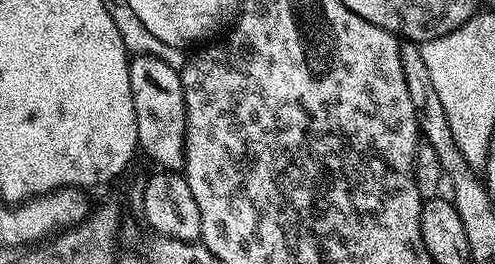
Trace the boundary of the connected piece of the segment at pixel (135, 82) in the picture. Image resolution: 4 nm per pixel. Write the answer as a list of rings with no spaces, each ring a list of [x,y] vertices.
[[[139,53],[134,56],[129,66],[129,87],[133,94],[133,111],[136,112],[137,138],[141,153],[145,153],[156,163],[168,169],[168,172],[178,172],[185,167],[186,141],[186,101],[183,98],[182,77],[164,60],[148,54]]]

